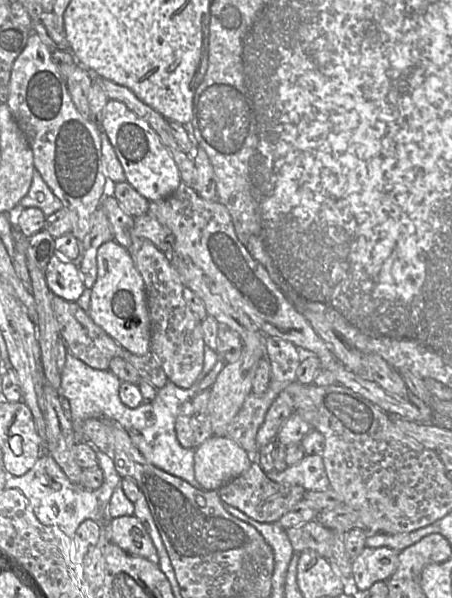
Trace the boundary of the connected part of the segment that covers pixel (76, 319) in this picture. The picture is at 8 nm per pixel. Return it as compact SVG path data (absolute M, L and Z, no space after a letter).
M52 293L51 307L56 316L60 337L70 355L98 370L109 369L109 363L114 357L121 356L129 360L130 352L122 348L101 327L96 325L86 309L76 302L67 301Z

